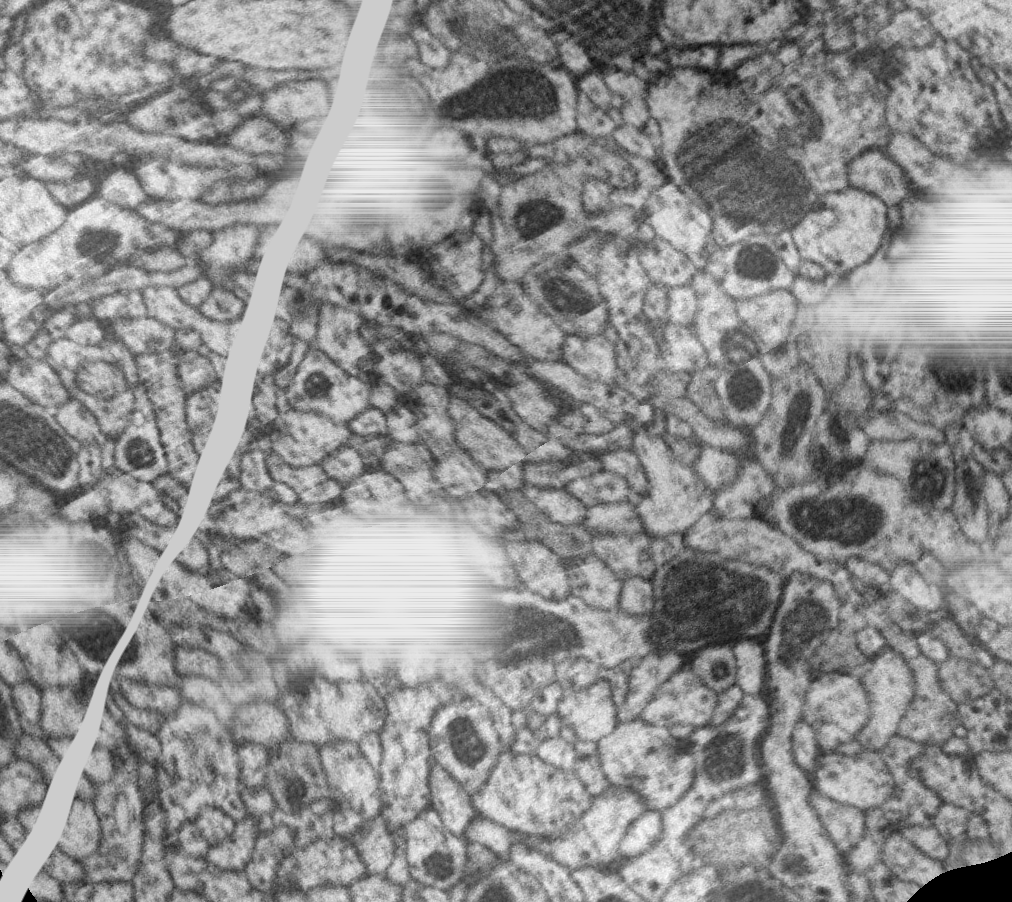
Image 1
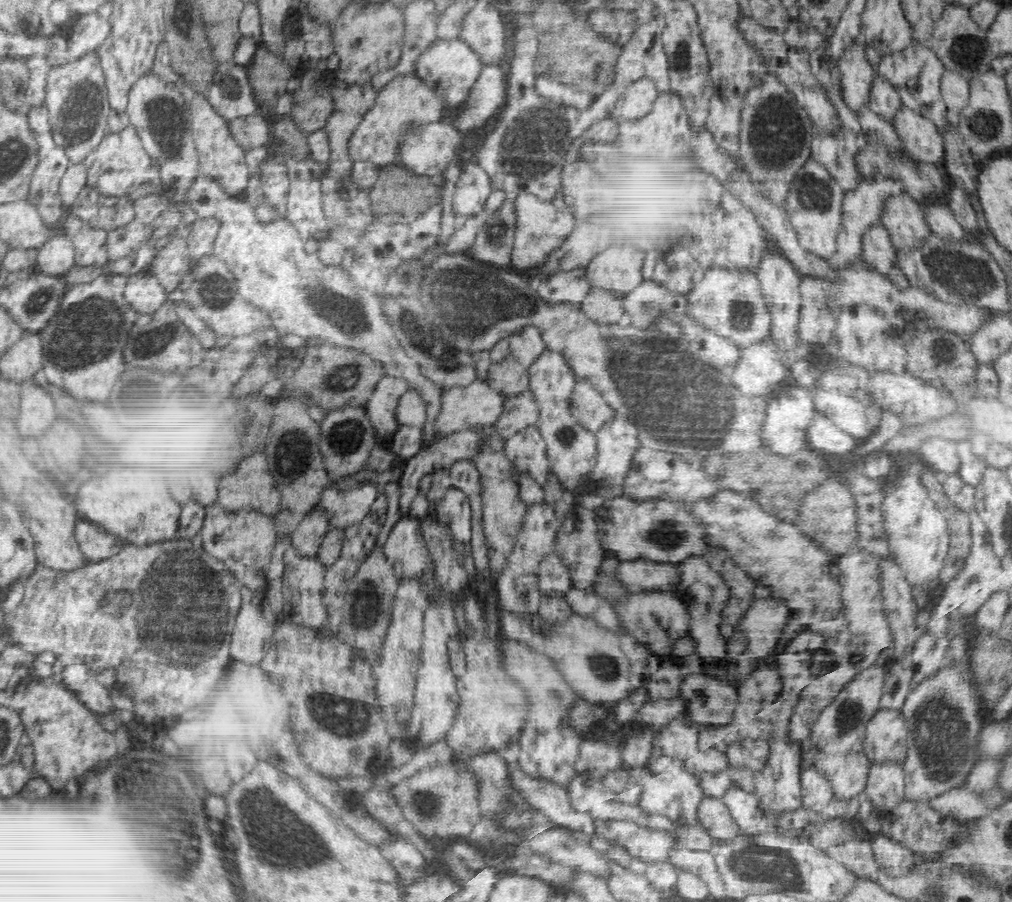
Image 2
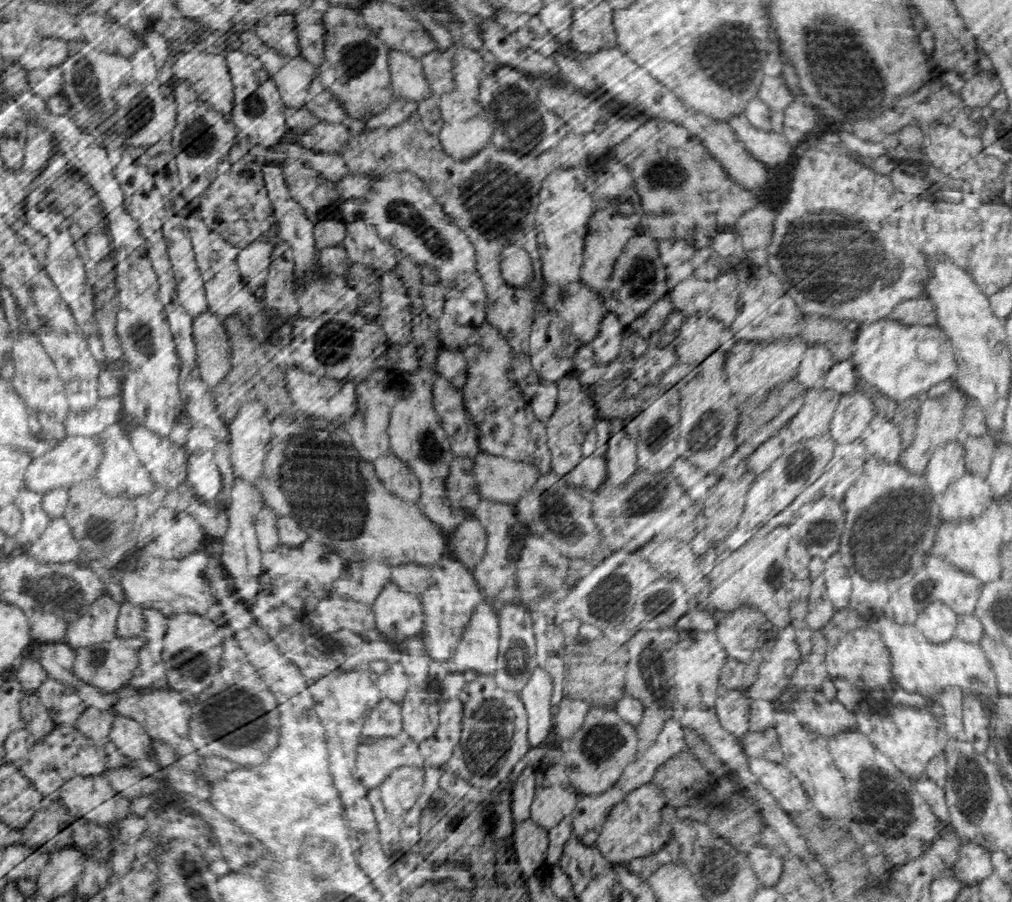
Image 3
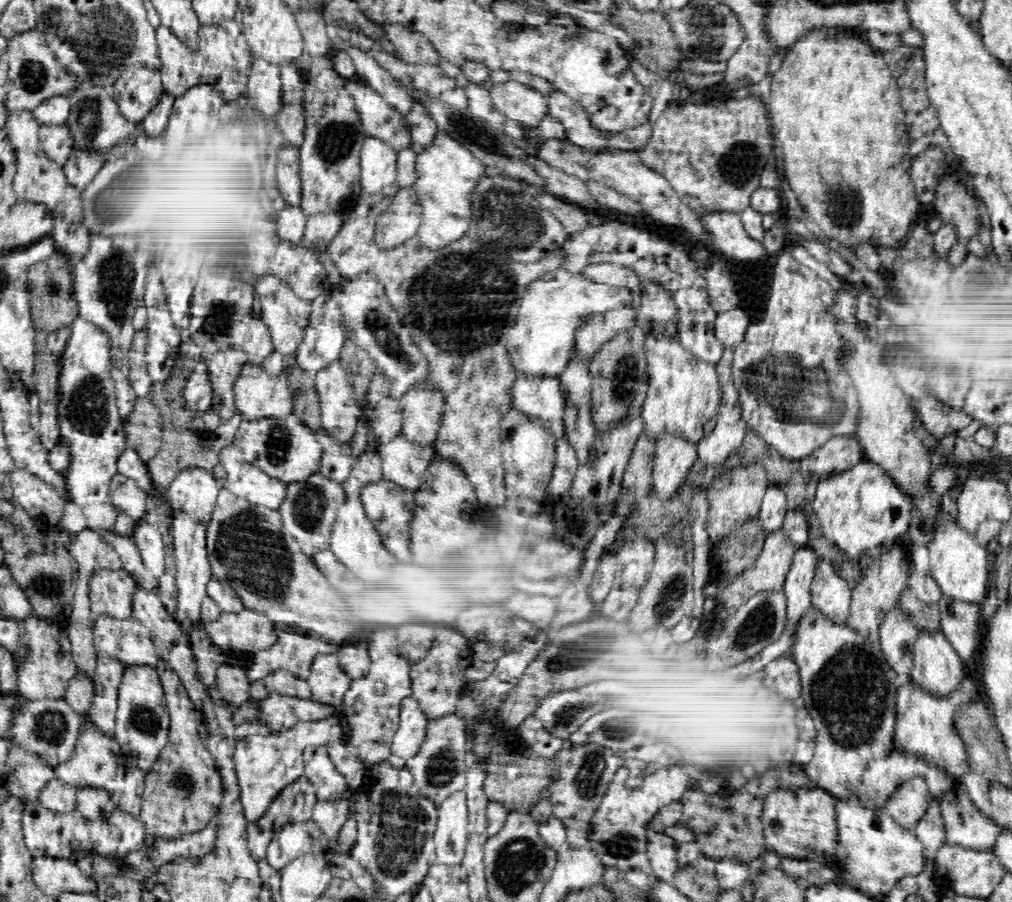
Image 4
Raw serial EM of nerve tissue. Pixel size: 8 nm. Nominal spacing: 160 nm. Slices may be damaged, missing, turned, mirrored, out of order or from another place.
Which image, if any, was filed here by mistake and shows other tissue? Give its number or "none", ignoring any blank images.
none

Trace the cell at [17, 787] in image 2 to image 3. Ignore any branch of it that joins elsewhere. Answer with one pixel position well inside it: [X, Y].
[978, 93]

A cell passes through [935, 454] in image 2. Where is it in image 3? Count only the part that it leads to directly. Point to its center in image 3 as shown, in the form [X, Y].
[169, 467]

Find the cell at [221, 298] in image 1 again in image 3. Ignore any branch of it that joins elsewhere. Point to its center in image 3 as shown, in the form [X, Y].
[319, 101]

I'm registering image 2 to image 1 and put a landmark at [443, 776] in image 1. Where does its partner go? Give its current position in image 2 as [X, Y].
[774, 275]

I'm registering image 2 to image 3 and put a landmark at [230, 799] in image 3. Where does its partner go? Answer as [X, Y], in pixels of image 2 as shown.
[778, 50]

